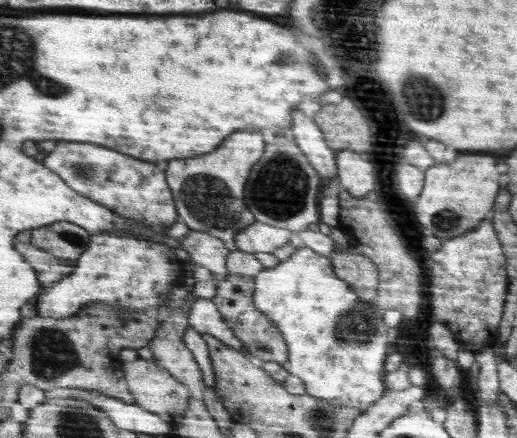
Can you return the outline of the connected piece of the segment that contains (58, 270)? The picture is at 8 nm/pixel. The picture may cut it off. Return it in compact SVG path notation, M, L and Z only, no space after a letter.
M18 245L18 252L26 255L26 263L33 266L37 273L37 279L41 283L41 294L49 291L54 284L61 282L62 279L69 278L76 269L75 265L68 264L65 260L57 259L49 252L42 251L32 245Z

